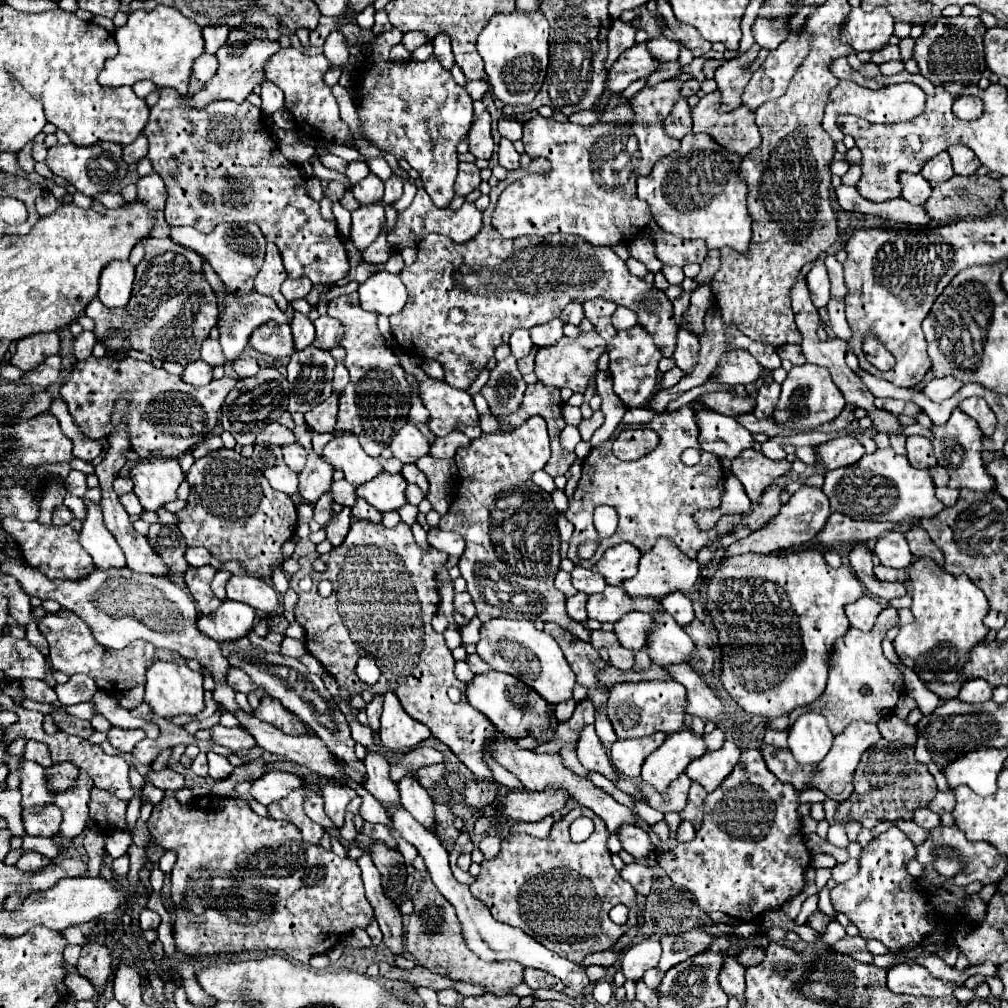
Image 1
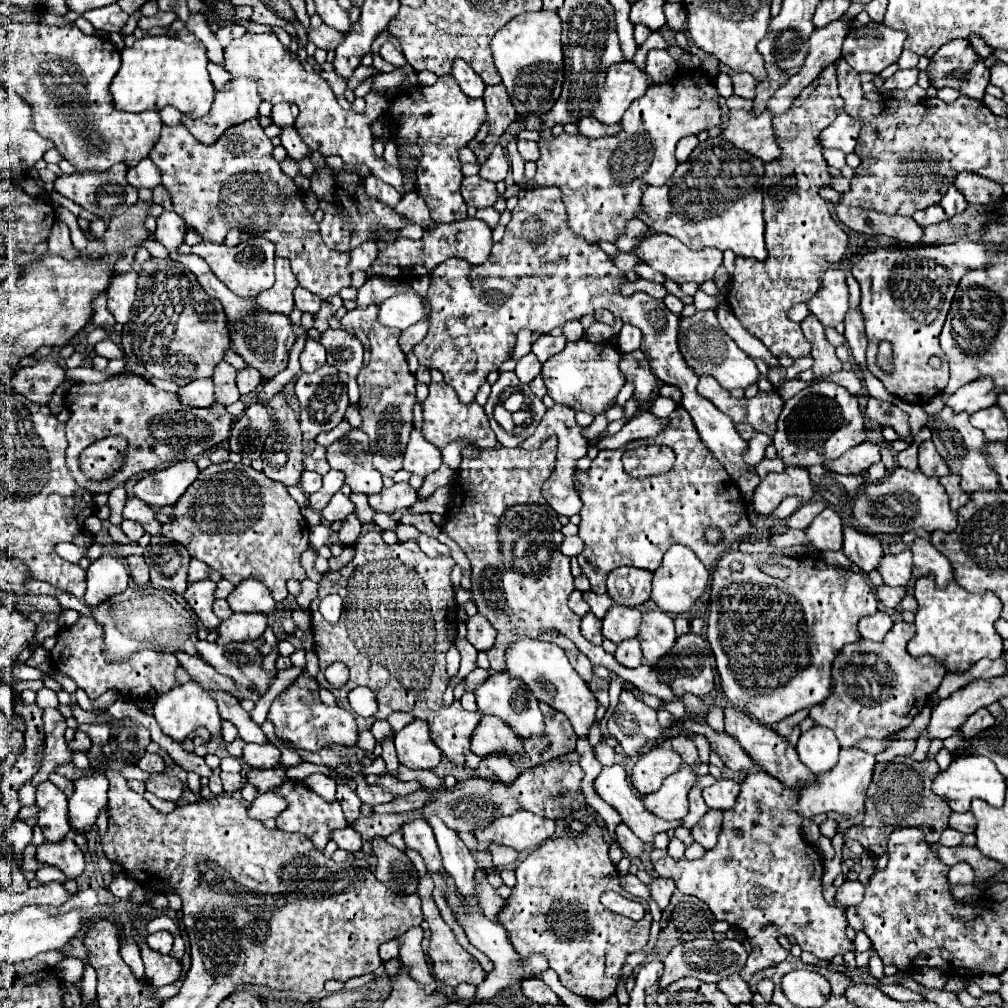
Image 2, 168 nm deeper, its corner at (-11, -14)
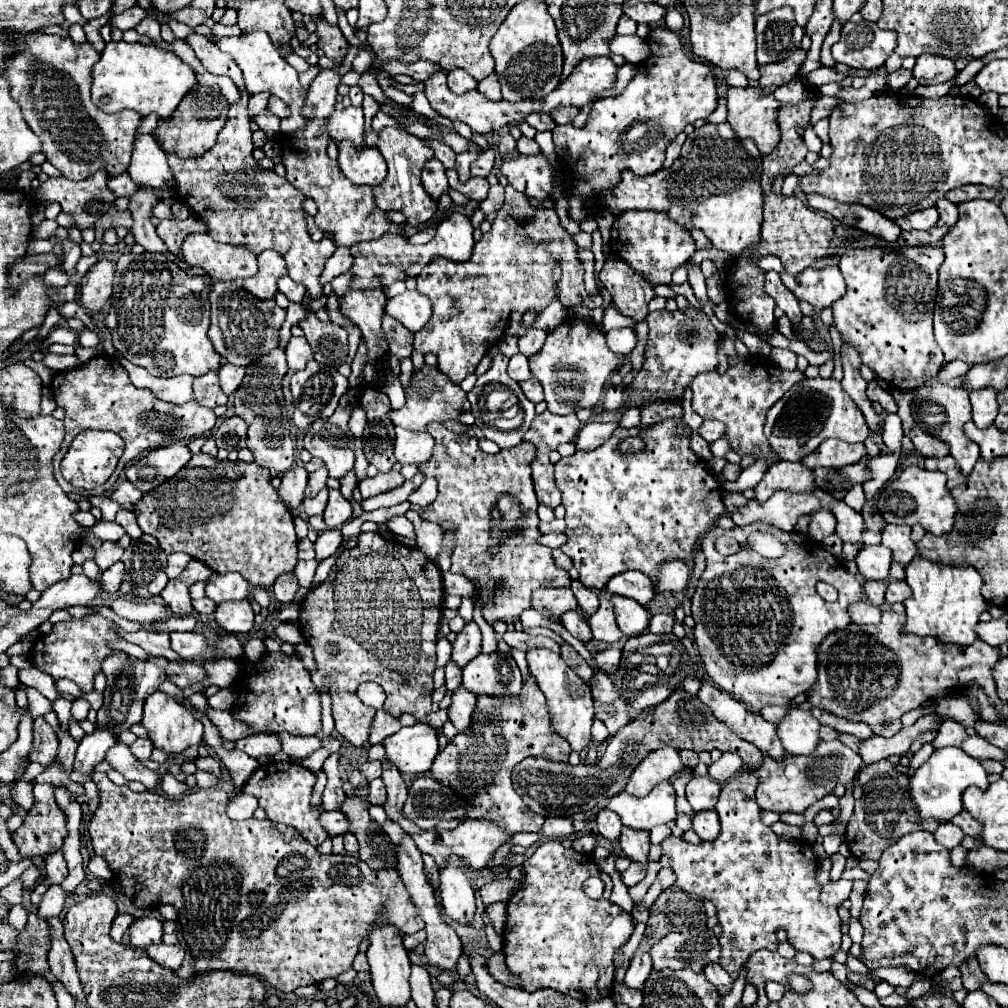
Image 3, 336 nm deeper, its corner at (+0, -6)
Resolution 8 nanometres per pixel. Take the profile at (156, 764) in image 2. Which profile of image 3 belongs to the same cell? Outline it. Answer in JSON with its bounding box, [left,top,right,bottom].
[129,738,153,762]

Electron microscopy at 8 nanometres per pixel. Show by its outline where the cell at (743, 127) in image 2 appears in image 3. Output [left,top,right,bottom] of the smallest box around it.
[727,88,783,154]

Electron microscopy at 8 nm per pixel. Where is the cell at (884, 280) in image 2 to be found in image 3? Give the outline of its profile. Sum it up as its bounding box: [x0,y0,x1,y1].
[833,248,943,390]

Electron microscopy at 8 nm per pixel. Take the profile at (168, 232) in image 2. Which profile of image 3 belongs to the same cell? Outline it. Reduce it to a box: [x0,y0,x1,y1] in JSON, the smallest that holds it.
[157,216,207,256]

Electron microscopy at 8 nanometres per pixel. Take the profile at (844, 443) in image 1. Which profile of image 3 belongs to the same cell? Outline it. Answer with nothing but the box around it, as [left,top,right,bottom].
[801,440,867,470]

